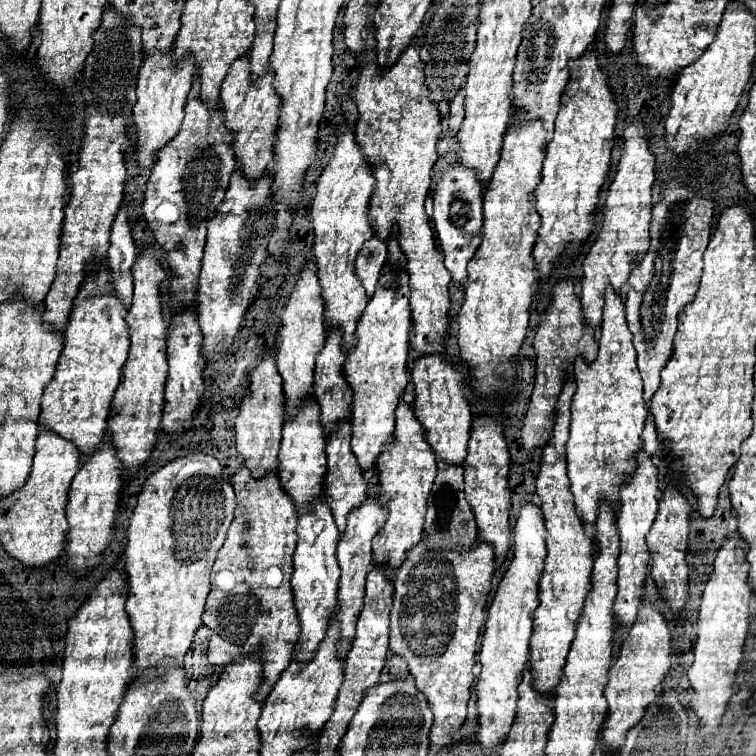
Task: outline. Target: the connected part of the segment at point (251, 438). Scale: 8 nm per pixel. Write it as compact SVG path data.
M268 351L262 363L250 375L250 393L240 405L240 415L236 421L236 449L242 463L250 469L252 477L262 479L278 469L278 449L280 431L284 425L284 391L282 379L276 369L276 351Z

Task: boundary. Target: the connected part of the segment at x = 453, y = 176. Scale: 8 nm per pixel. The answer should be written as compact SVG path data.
M460 163L452 165L442 177L436 181L434 199L434 227L440 237L440 247L446 257L446 269L452 273L454 285L466 283L466 265L476 255L482 243L482 185L470 173L470 169L462 169Z

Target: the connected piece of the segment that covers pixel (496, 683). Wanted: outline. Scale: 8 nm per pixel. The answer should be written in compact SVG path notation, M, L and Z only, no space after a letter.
M526 503L514 525L512 561L490 605L488 621L484 625L484 639L480 647L482 673L476 683L476 697L478 697L476 741L486 749L494 749L496 745L506 741L506 735L510 733L510 727L516 717L516 701L518 701L516 689L522 683L522 673L528 665L532 617L534 617L534 609L540 603L538 581L544 571L544 557L546 557L544 537L546 537L546 527L544 527L542 509L534 503Z

